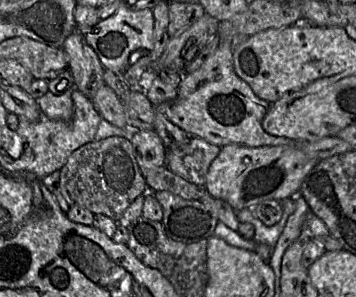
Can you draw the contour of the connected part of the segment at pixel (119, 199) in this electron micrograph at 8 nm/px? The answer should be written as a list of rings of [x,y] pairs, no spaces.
[[[110,136],[90,141],[76,149],[59,169],[57,189],[65,190],[78,206],[94,215],[104,215],[118,220],[138,197],[148,192],[148,186],[140,170],[137,153],[130,139]]]

